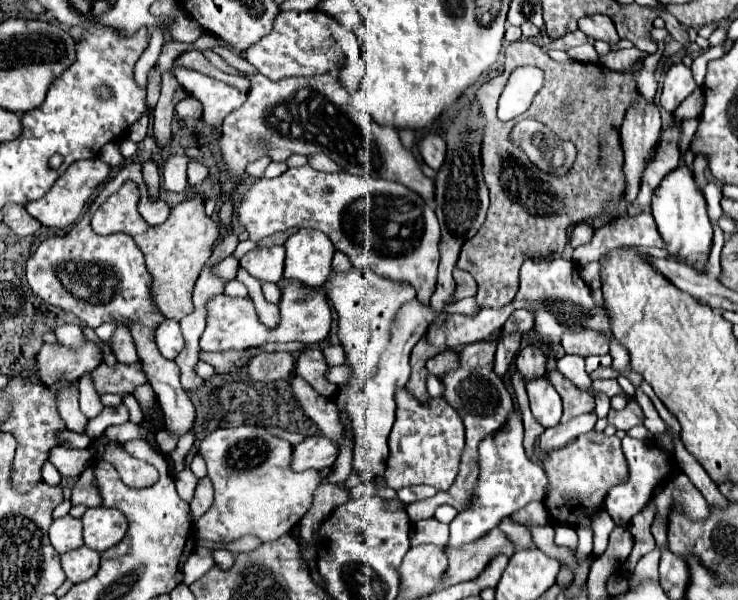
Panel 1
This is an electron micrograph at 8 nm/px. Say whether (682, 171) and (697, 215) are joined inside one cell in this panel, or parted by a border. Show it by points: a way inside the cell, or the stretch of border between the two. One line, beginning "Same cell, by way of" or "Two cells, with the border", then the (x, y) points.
Same cell, by way of (700, 210)

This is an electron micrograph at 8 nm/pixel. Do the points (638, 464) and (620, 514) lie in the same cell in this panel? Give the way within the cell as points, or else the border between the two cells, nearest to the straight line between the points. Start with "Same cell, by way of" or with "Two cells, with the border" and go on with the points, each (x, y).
Same cell, by way of (638, 502)

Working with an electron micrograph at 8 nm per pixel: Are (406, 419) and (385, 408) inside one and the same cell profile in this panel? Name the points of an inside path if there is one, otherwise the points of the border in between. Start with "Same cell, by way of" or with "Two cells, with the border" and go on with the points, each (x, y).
Two cells, with the border (383, 480), (389, 457), (388, 437), (396, 420), (394, 395), (399, 388), (406, 386)

